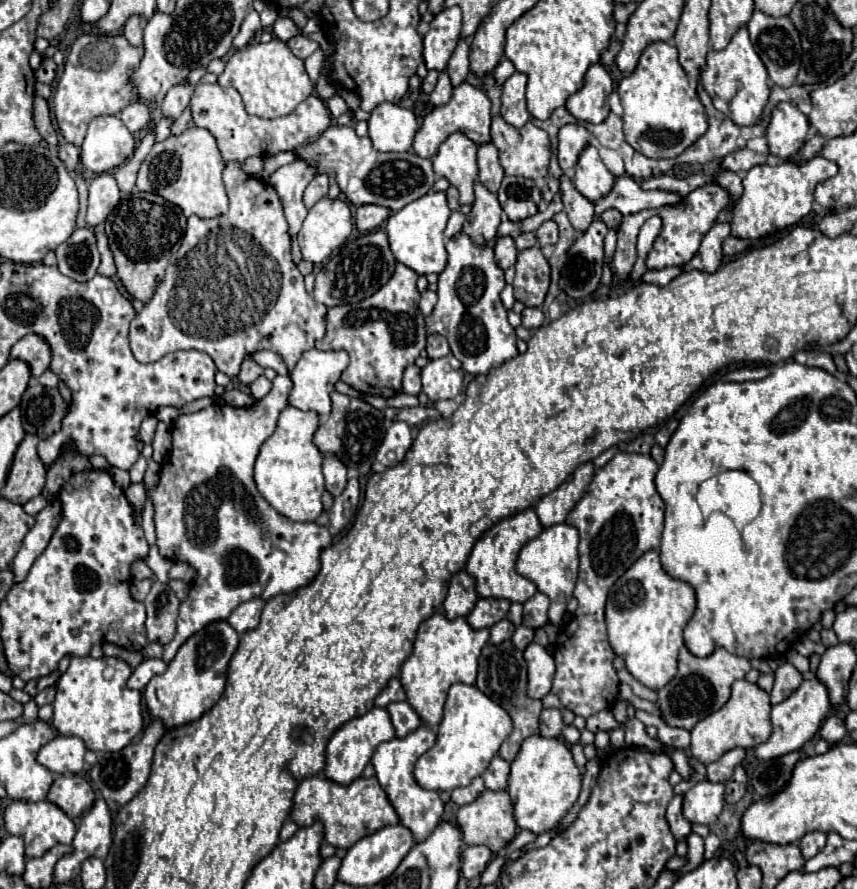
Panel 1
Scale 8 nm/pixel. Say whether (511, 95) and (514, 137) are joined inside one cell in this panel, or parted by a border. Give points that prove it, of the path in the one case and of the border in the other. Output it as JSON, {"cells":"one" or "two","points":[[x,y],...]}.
{"cells":"two","points":[[503,84],[502,107],[500,110],[502,118],[508,124],[514,126],[514,128],[522,128],[524,124],[530,122]]}

